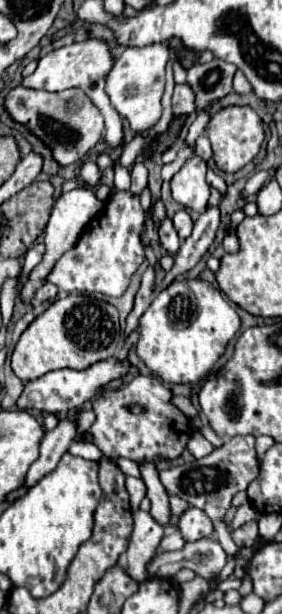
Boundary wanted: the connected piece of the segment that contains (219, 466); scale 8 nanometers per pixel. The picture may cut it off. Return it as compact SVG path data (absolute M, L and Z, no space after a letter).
M233 437L225 441L219 449L213 449L211 455L203 459L195 459L193 463L183 463L165 471L159 471L159 479L169 495L177 495L183 501L187 501L191 507L197 507L209 515L209 519L215 525L215 539L221 543L221 547L229 553L235 555L235 569L229 575L229 579L243 579L247 573L247 559L239 553L239 547L231 539L231 533L227 531L225 525L225 513L231 507L231 499L235 493L247 489L247 485L259 475L259 463L255 459L255 437Z

